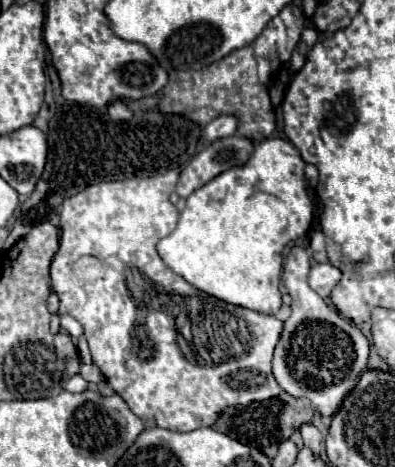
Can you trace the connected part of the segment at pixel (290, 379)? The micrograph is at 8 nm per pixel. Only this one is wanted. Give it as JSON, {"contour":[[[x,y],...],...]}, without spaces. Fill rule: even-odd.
{"contour":[[[293,246],[283,268],[283,282],[293,298],[293,314],[285,322],[275,348],[273,376],[285,392],[291,396],[309,398],[321,416],[333,416],[347,392],[359,382],[359,374],[367,368],[369,342],[353,322],[341,318],[333,306],[311,290],[307,284],[309,268],[311,256],[307,248]]]}

